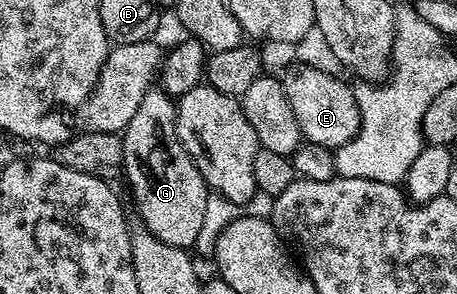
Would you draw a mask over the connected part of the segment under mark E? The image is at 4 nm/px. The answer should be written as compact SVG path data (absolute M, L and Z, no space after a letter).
M293 65L283 73L281 85L285 88L287 103L291 103L291 111L295 111L301 136L308 144L335 151L355 139L361 126L361 116L350 82L340 81L335 74L316 69L313 65Z

